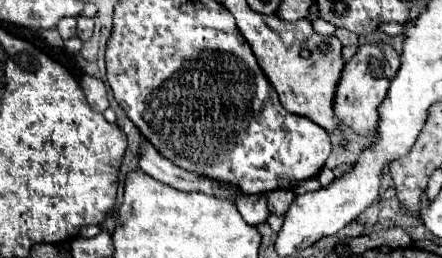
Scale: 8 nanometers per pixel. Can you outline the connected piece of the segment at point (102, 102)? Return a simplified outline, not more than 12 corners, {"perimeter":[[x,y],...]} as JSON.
{"perimeter":[[85,74],[81,88],[95,112],[109,108],[107,88]]}

